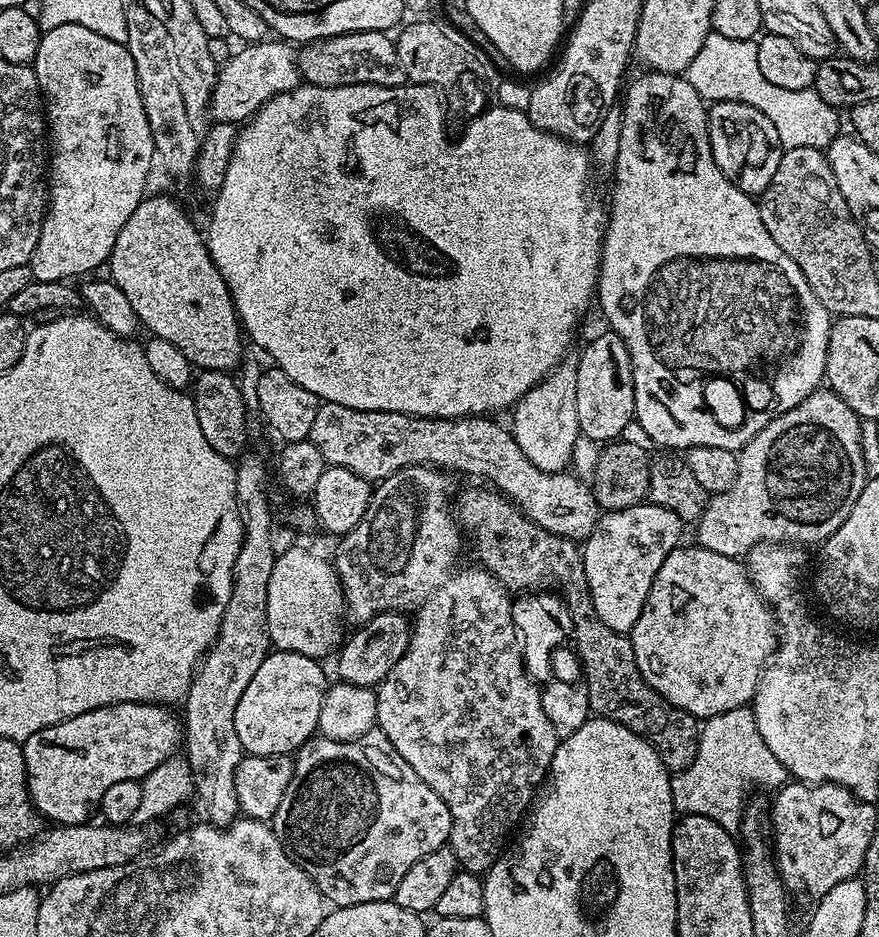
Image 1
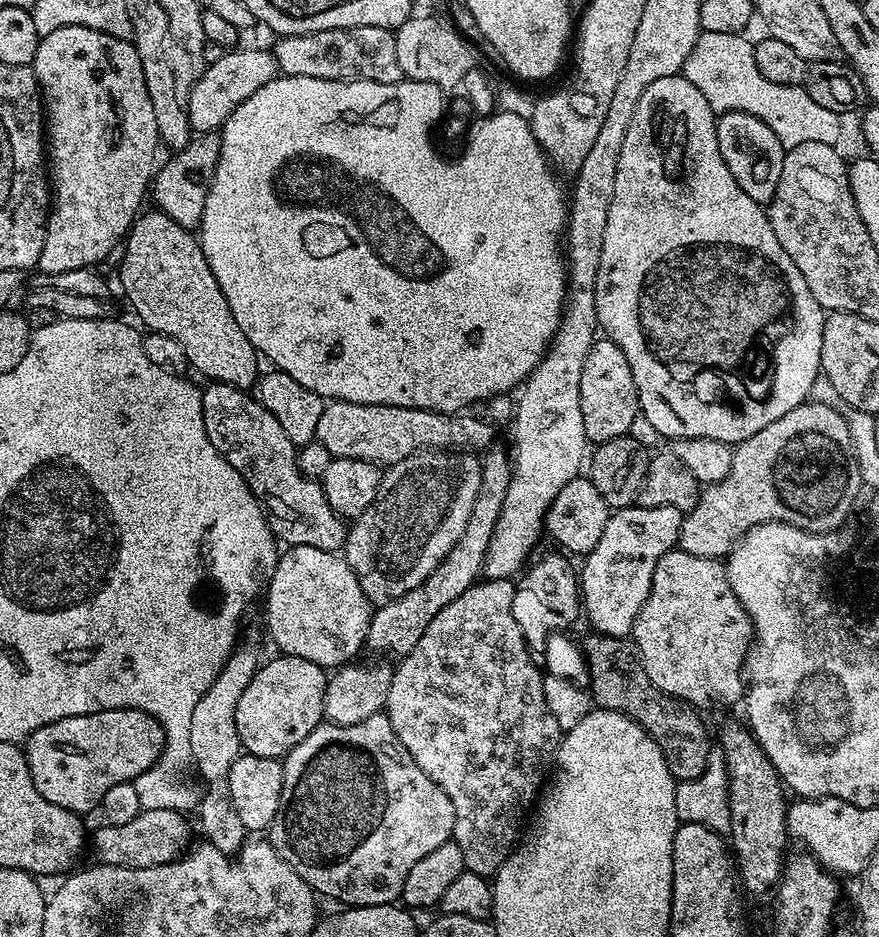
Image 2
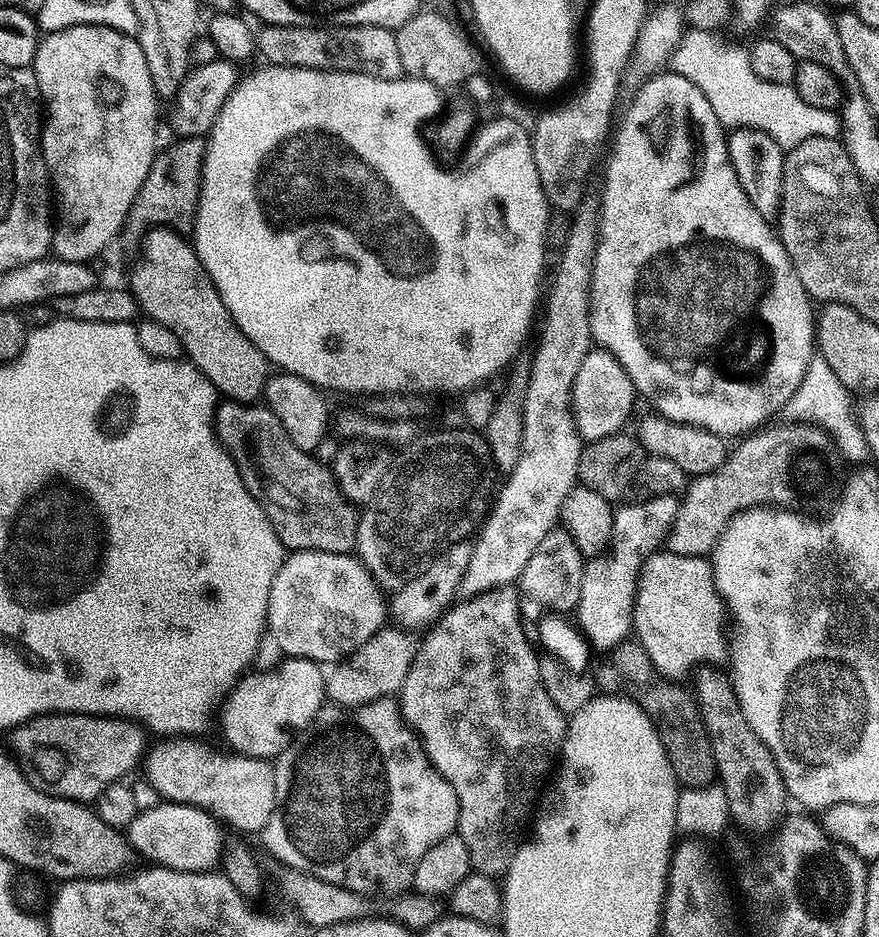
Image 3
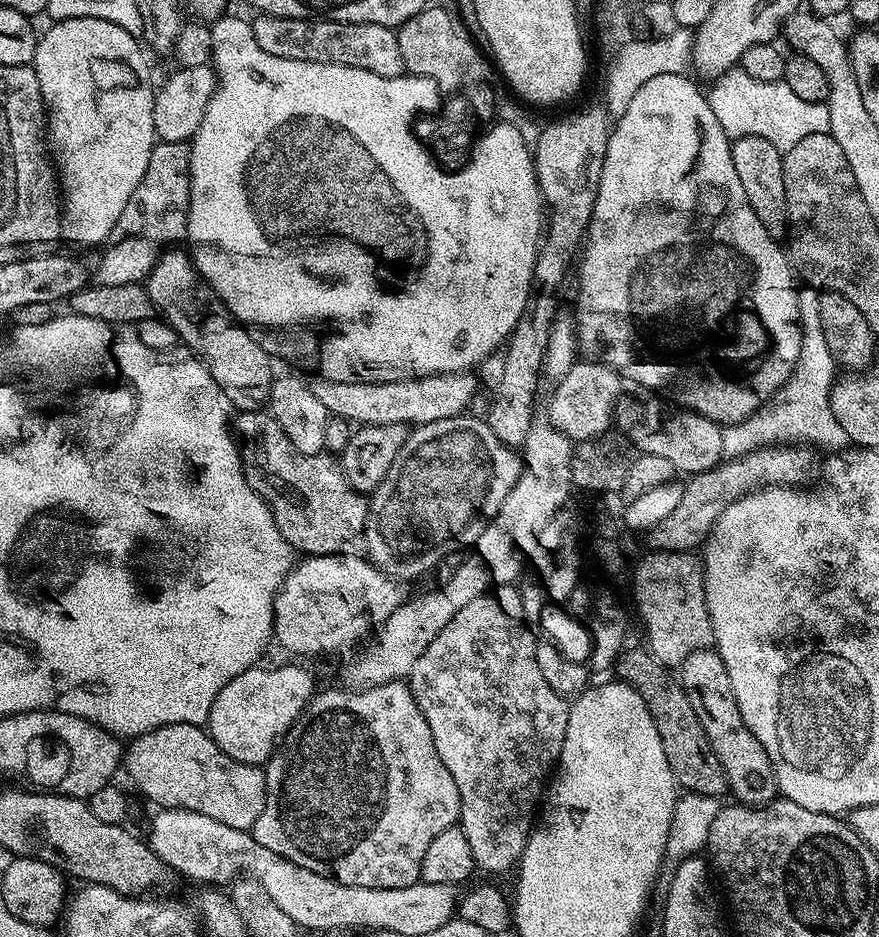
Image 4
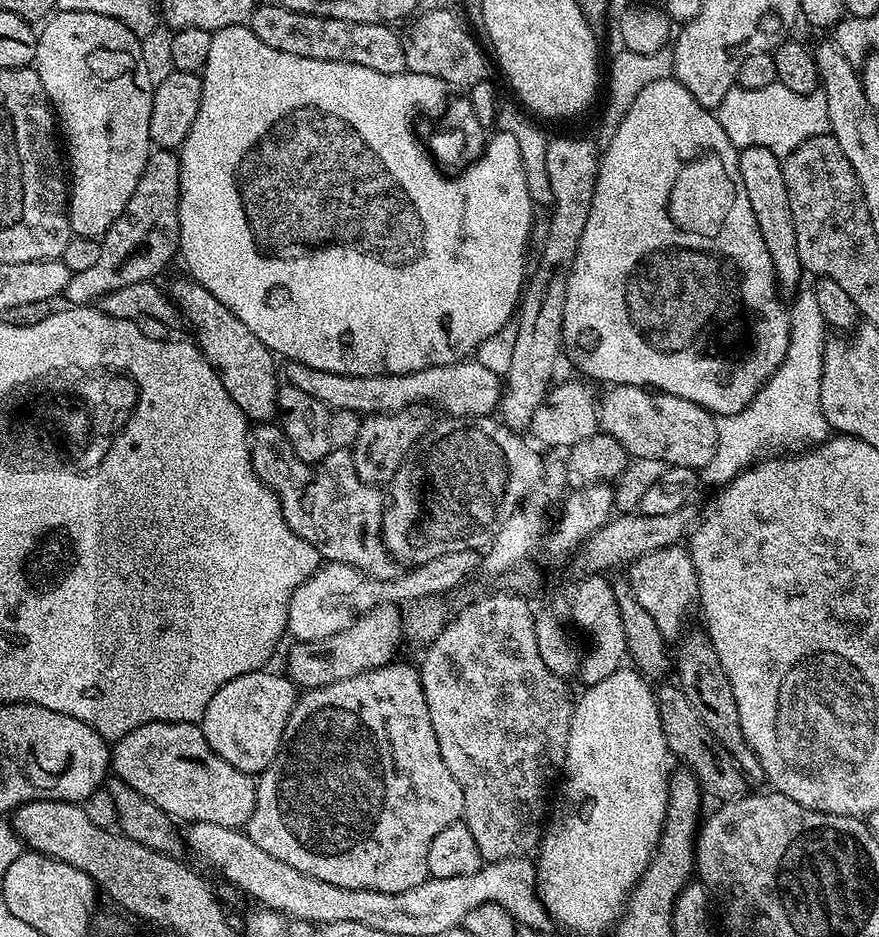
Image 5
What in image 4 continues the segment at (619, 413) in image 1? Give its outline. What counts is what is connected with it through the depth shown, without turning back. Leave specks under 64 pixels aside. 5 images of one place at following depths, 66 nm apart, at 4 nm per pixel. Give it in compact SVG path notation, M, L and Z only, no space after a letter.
M592 358L581 359L555 385L552 401L548 404L547 423L573 442L593 440L595 436L605 435L611 429L608 427L613 427L621 403L620 384L622 385L620 373L614 371L609 364Z

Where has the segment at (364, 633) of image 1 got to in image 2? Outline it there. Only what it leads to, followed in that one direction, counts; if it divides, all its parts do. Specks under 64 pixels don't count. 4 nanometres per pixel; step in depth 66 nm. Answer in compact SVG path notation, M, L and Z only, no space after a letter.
M492 446L483 453L480 469L480 485L474 502L474 510L470 510L470 522L466 522L466 530L462 530L462 538L450 546L440 565L423 582L414 586L406 594L394 598L390 602L379 605L372 613L372 621L368 627L367 647L376 652L389 652L395 658L402 658L414 646L418 646L418 638L426 634L426 626L434 622L434 618L443 608L455 605L456 600L476 579L481 579L484 567L485 552L494 534L494 526L498 522L498 514L502 510L502 502L506 502L506 490L510 490L510 482L514 471L513 461L509 453Z

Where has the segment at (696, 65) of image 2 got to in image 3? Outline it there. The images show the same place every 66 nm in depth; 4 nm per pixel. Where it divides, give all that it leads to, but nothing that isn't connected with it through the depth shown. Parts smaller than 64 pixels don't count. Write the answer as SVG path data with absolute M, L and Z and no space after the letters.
M688 28L674 50L670 68L706 94L706 102L710 102L714 114L718 114L718 122L725 129L762 130L762 134L770 134L770 138L785 150L806 142L806 138L834 140L841 135L840 117L836 112L806 106L792 84L775 84L758 78L750 66L747 47L743 43L731 44L722 37L714 32Z

